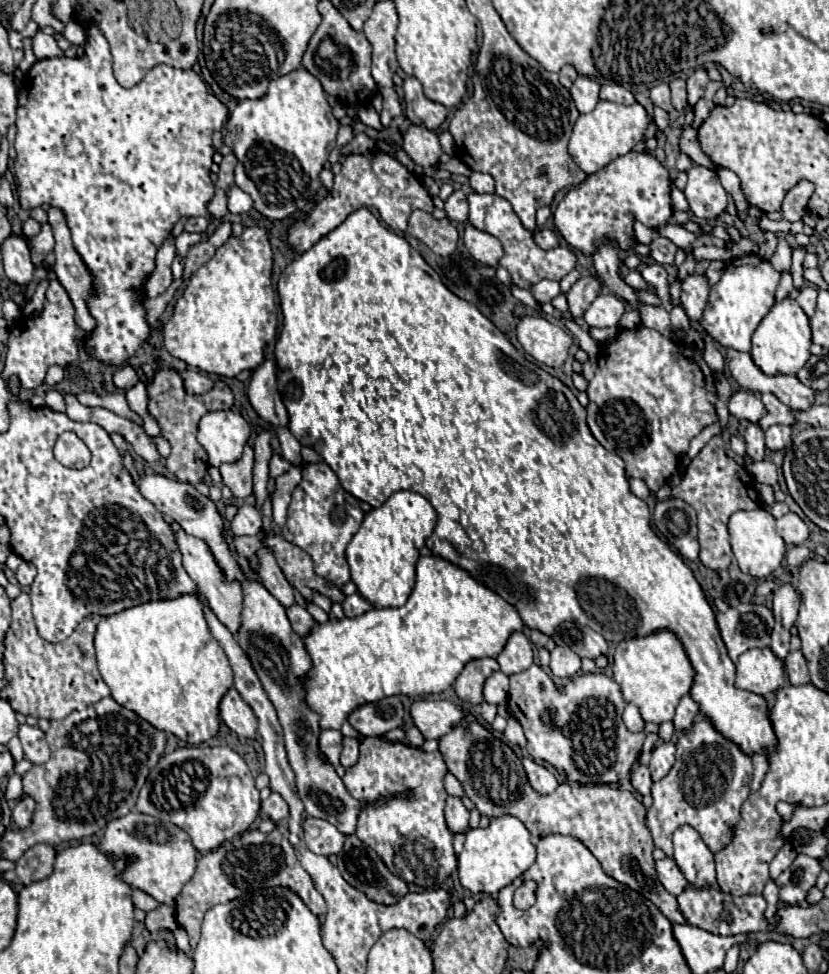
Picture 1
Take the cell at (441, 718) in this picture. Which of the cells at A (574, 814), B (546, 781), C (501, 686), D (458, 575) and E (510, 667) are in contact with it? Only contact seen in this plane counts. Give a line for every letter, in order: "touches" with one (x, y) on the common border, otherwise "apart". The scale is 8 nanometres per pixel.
A: touches (453, 727)
B: apart
C: apart
D: touches (423, 696)
E: apart

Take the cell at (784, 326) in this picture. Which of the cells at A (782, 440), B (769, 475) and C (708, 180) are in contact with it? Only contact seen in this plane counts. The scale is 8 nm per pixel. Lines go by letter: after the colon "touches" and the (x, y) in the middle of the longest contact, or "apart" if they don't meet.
A: apart
B: apart
C: apart

